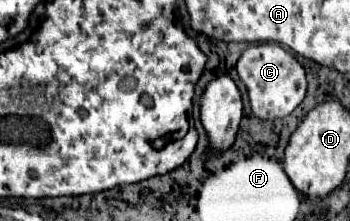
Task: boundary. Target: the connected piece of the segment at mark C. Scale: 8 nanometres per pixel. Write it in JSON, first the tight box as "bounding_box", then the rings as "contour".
{"bounding_box":[238,43,306,119],"contour":[[[262,43],[252,45],[244,49],[244,53],[238,59],[238,75],[242,83],[248,89],[248,99],[252,111],[260,119],[280,119],[290,115],[306,97],[306,71],[304,67],[294,59],[292,53],[286,49],[274,45],[274,43]]]}

